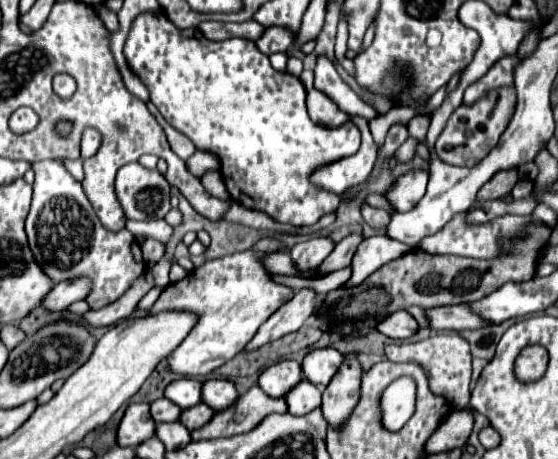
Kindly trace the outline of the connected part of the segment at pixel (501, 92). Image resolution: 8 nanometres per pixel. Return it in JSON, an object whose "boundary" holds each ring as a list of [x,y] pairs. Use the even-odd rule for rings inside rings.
{"boundary":[[[497,89],[497,93],[489,93],[489,97],[483,97],[477,101],[477,105],[461,105],[453,111],[449,117],[441,137],[435,143],[435,153],[441,161],[457,167],[473,167],[483,157],[489,155],[489,151],[497,145],[501,133],[507,129],[513,109],[517,103],[517,95],[509,93],[509,89]]]}

